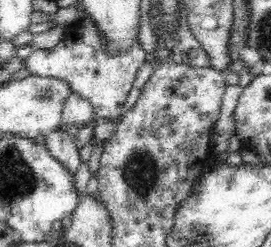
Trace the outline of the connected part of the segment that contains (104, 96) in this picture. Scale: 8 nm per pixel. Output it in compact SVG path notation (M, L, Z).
M87 18L67 26L64 37L51 49L37 49L25 59L23 66L31 75L55 77L63 79L71 85L73 93L91 103L97 118L105 120L118 120L123 110L123 104L139 68L148 61L148 53L141 47L138 40L131 44L127 52L121 54L109 54L104 45L106 40L100 35L96 24Z

